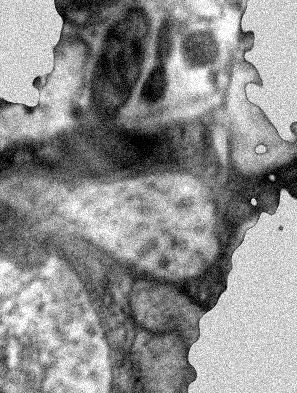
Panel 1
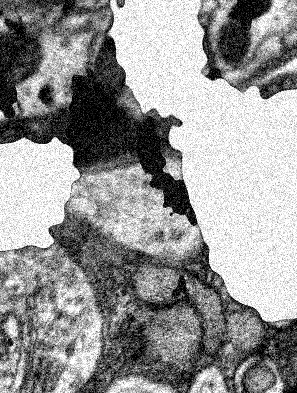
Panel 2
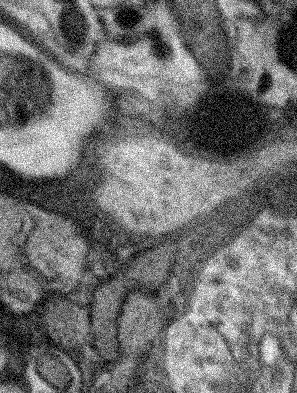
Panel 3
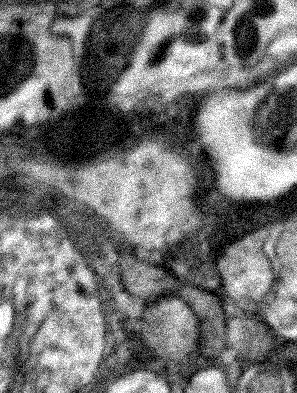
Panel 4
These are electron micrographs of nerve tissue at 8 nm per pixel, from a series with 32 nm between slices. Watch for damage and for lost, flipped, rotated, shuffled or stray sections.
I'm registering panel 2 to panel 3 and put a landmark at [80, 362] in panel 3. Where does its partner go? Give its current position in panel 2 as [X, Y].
[234, 360]

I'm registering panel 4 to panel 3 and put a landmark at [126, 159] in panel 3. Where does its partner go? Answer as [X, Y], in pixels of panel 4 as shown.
[177, 174]

